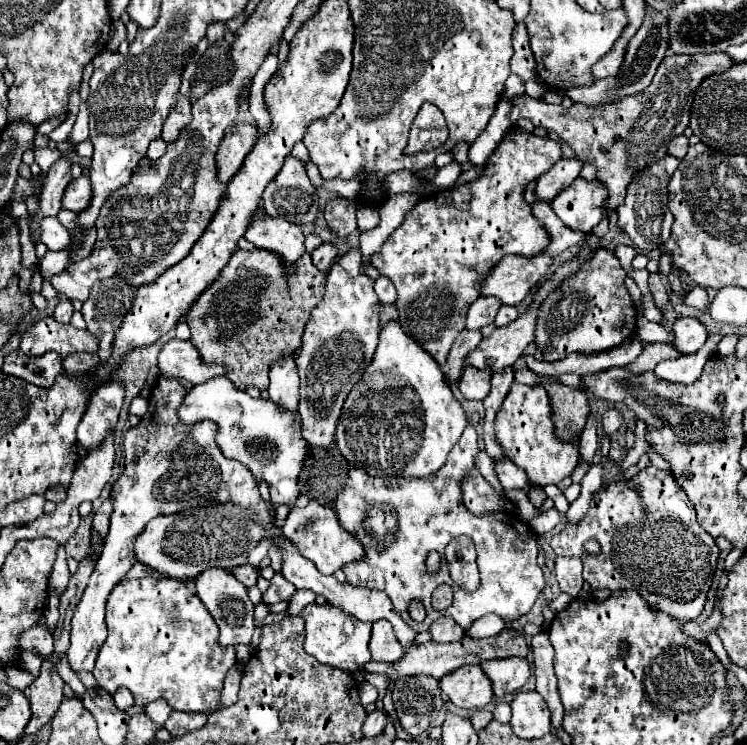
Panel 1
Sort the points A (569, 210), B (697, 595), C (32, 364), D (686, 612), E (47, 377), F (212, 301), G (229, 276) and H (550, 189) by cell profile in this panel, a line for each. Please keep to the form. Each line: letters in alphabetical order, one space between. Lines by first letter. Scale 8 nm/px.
A
B D
C E
F G
H

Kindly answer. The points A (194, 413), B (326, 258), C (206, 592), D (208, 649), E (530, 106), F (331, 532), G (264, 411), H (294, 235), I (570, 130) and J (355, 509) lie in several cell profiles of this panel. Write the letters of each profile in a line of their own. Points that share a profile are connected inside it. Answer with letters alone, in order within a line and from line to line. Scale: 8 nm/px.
A G
B
C
D
E I
F
H
J

